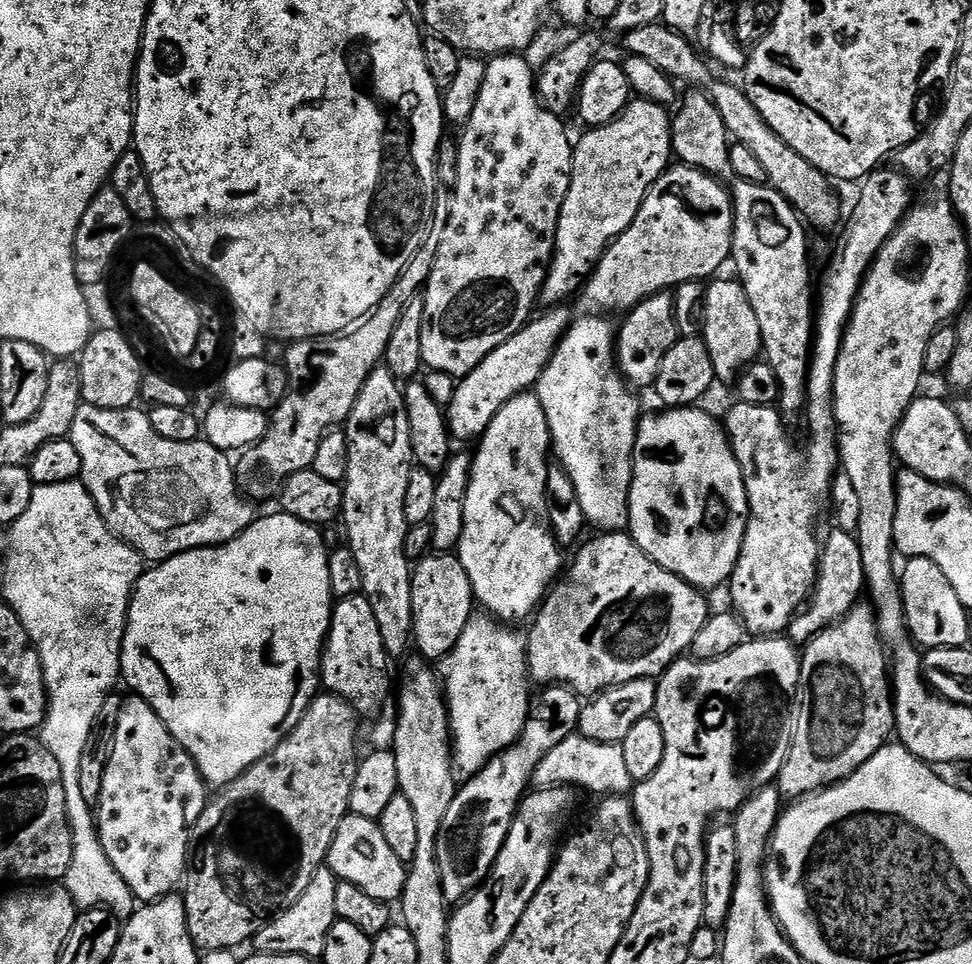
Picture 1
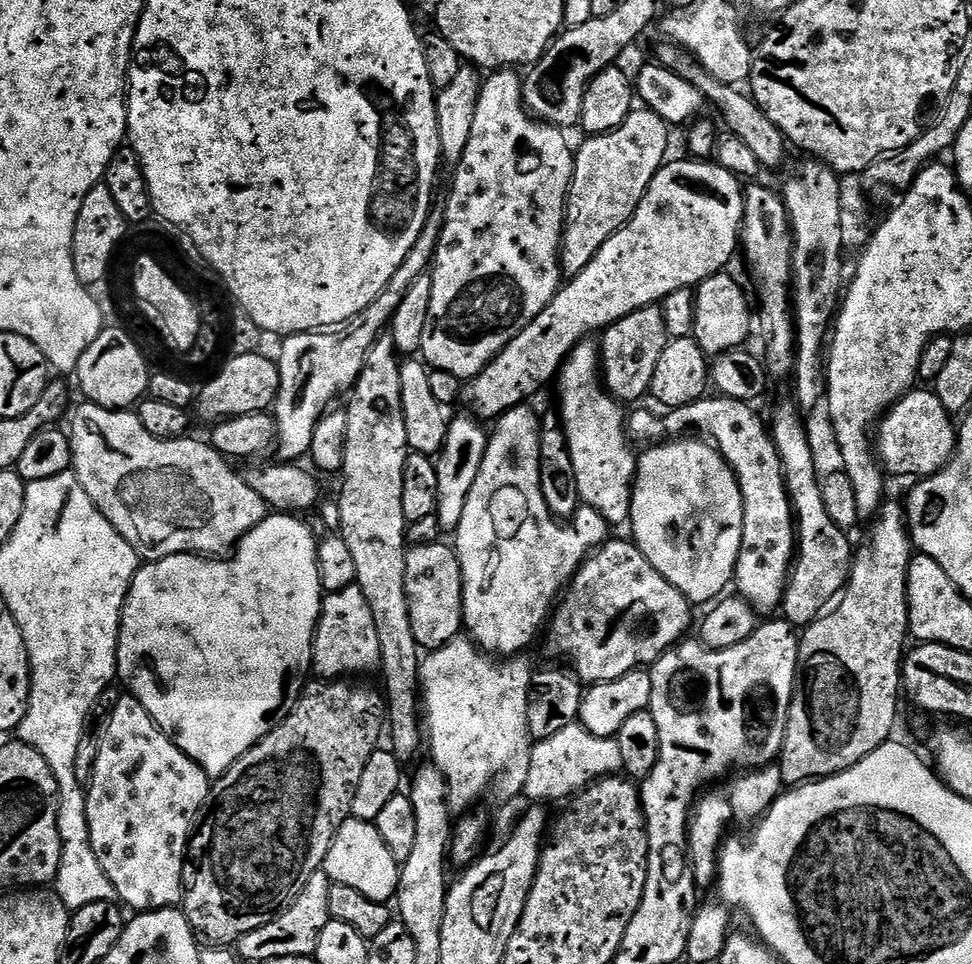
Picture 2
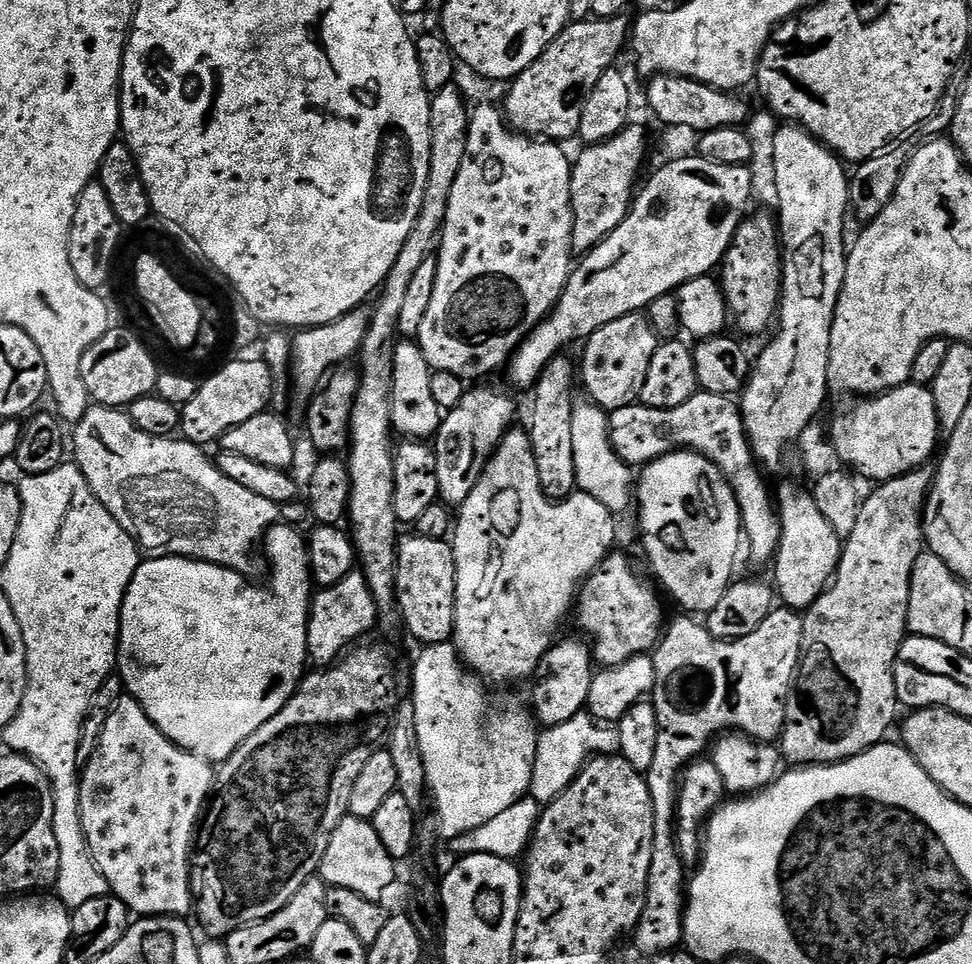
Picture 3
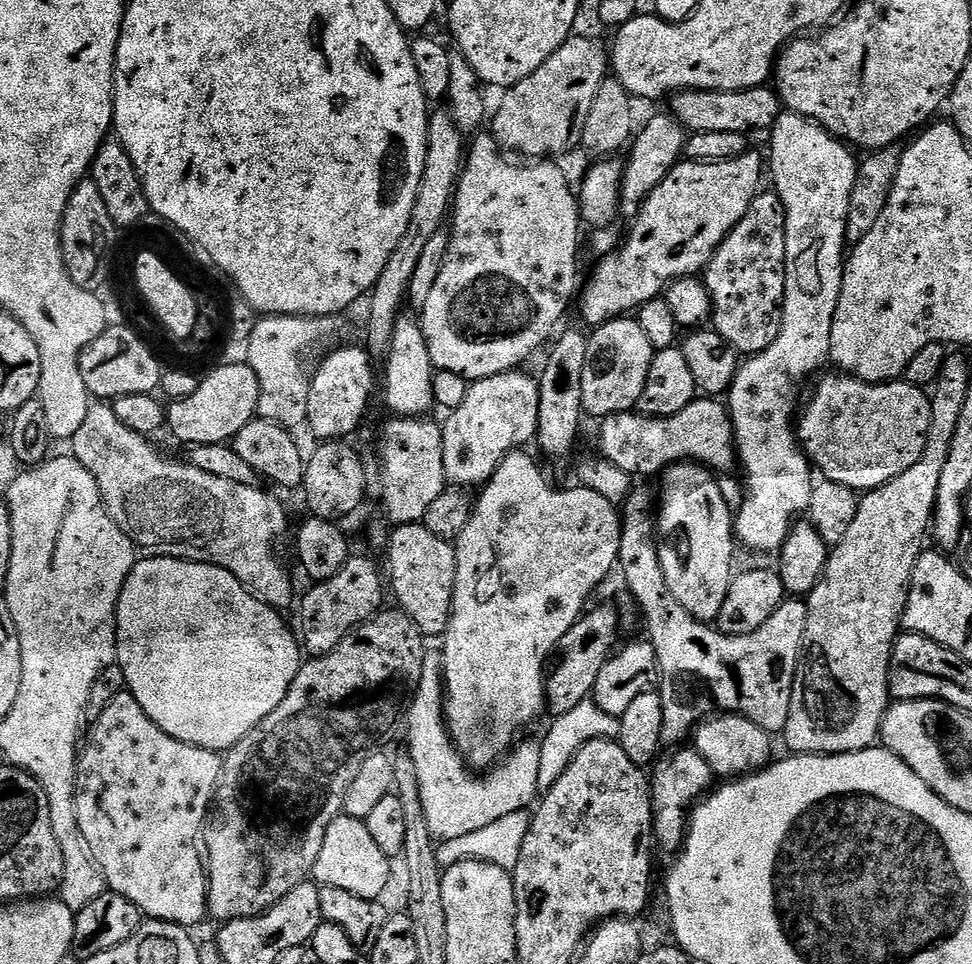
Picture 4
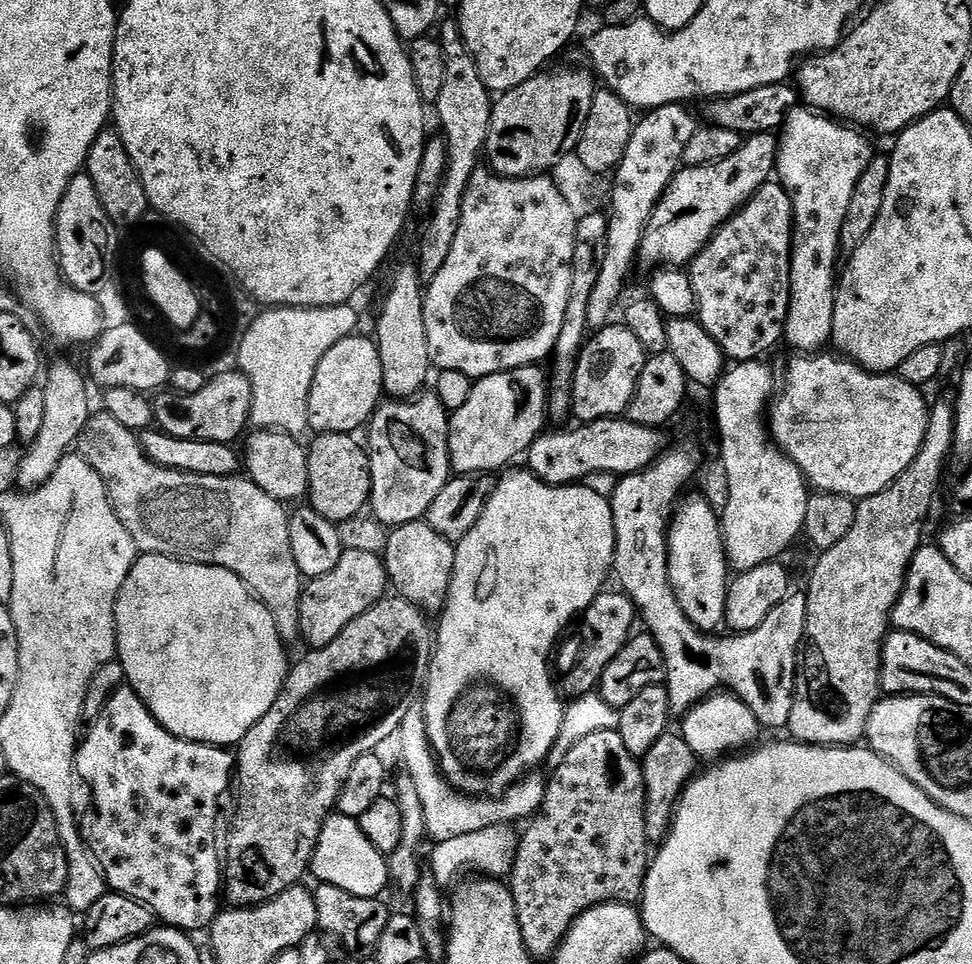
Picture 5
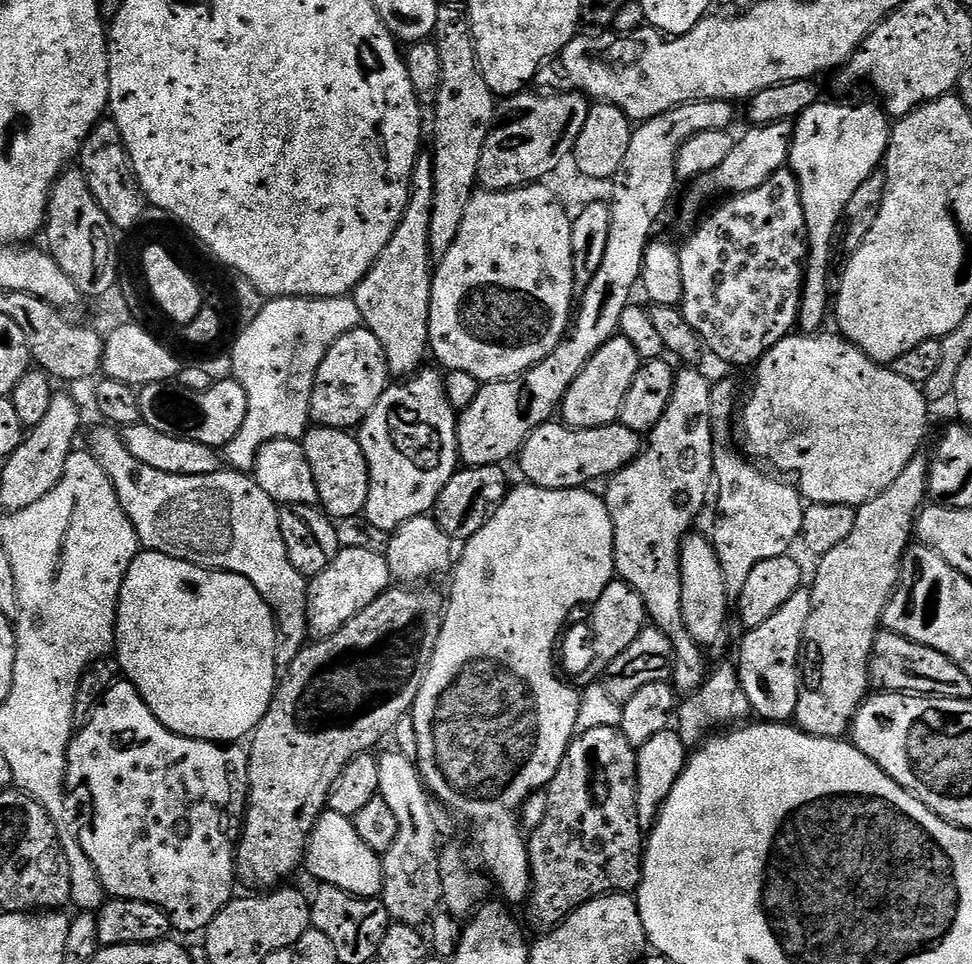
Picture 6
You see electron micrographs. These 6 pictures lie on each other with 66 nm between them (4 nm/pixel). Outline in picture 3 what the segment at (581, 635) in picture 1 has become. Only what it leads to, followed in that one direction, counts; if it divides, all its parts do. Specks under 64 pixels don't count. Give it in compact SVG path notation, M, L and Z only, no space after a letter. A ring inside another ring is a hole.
M619 550L609 552L608 557L581 584L574 605L574 620L576 616L577 626L590 641L597 665L613 668L635 656L651 653L659 644L666 627L666 615L664 616L664 604L660 601L661 593L653 588L636 573L635 566Z

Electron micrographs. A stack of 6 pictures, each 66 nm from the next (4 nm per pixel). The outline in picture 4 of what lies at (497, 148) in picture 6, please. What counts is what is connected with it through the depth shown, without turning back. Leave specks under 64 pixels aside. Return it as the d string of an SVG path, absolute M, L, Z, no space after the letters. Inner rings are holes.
M573 34L530 78L522 78L522 82L507 89L496 108L496 117L492 120L491 135L496 137L497 145L505 153L521 152L524 158L559 158L571 153L582 138L582 126L586 126L586 118L590 115L590 106L594 106L594 94L598 94L598 86L610 72L610 52L600 40L592 36Z

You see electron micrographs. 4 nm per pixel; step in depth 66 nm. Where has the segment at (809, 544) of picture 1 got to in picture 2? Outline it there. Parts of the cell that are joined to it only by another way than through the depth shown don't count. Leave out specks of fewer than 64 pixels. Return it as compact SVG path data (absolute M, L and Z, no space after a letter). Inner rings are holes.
M708 394L693 404L665 411L664 417L648 408L629 411L626 431L633 441L641 440L641 445L651 446L691 433L688 432L691 428L697 428L701 432L697 433L711 441L720 457L731 466L742 490L744 503L742 546L736 563L734 588L758 614L764 614L775 608L777 611L783 605L784 587L788 585L788 573L792 571L796 554L796 522L792 499L784 485L784 467L779 460L772 433L766 430L765 421L763 424L760 420L752 420L752 408L751 403L743 400Z

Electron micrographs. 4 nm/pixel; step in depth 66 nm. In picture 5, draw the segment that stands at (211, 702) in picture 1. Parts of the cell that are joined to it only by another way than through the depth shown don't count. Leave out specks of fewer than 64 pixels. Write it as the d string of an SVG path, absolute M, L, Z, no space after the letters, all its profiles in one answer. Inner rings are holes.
M137 555L130 574L126 574L126 582L122 582L122 590L116 599L116 655L125 671L127 687L133 688L138 698L150 710L150 714L170 734L195 744L214 744L217 746L236 746L243 740L244 735L265 716L274 706L280 691L290 671L290 659L286 642L278 634L278 626L274 622L274 614L262 601L256 599L248 585L225 568L191 564L185 560L175 560L165 556Z

